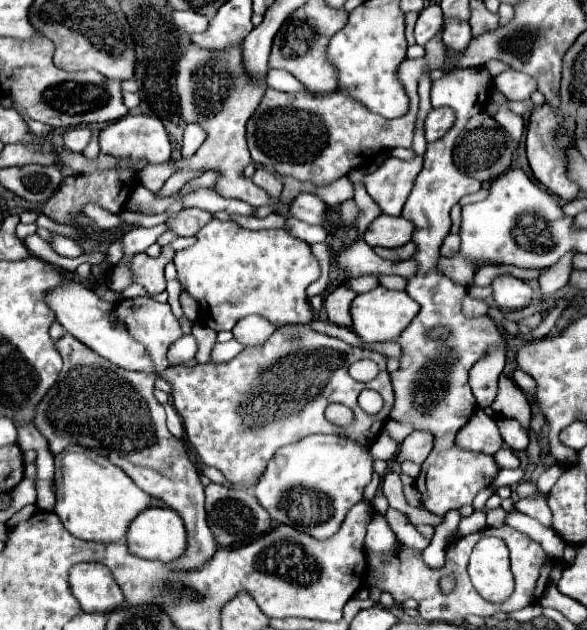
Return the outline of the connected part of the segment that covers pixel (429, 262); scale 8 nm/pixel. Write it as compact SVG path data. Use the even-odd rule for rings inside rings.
M471 66L453 74L445 74L433 82L433 108L449 106L455 110L457 120L441 140L427 144L423 170L419 172L403 208L403 218L409 218L415 226L411 240L415 242L417 252L413 254L413 260L419 264L417 274L407 280L405 292L421 306L421 310L397 340L401 346L401 366L397 372L391 372L395 404L389 418L395 422L409 420L415 430L425 430L433 436L433 450L421 466L415 488L421 492L425 508L437 516L445 516L449 510L459 510L461 506L471 504L477 492L487 488L499 472L493 456L459 450L455 446L455 434L467 424L469 416L475 412L475 398L467 384L467 372L487 352L489 346L505 346L505 340L489 316L467 318L461 312L461 302L467 294L467 288L459 282L453 282L439 270L439 248L451 228L449 210L463 196L473 194L482 187L481 182L477 182L475 178L459 174L453 162L453 146L469 118L485 108L489 100L491 80L493 76L485 66ZM433 328L445 328L449 332L445 336L445 342L429 338L429 330Z

